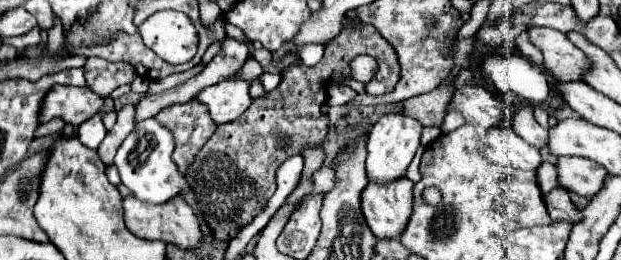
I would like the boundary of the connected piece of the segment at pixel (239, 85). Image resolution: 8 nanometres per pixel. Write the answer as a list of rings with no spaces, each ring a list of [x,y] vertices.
[[[228,79],[204,89],[198,95],[198,101],[202,101],[210,109],[210,115],[218,125],[228,123],[232,119],[238,119],[250,107],[248,87],[248,81]]]

